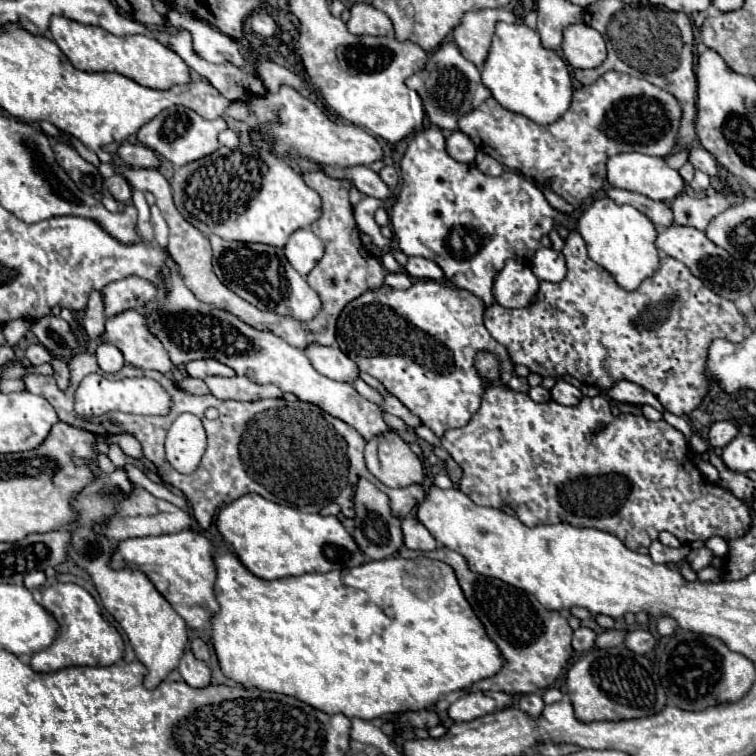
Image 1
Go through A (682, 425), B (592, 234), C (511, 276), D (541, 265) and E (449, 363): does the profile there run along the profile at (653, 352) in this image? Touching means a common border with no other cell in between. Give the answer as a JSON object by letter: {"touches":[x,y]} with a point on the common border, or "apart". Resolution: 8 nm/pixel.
{"A":{"touches":[676,414]},"B":{"touches":[609,272]},"C":{"touches":[520,306]},"D":{"touches":[566,270]},"E":{"touches":[494,338]}}

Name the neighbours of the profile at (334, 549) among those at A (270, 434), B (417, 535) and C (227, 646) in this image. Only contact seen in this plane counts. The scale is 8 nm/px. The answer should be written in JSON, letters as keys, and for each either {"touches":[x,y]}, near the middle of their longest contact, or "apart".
{"A":{"touches":[272,501]},"B":"apart","C":{"touches":[291,575]}}

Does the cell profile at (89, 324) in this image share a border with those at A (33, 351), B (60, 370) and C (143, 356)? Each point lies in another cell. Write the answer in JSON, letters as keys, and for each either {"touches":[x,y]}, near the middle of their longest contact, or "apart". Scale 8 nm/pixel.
{"A":"apart","B":"apart","C":{"touches":[104,327]}}

